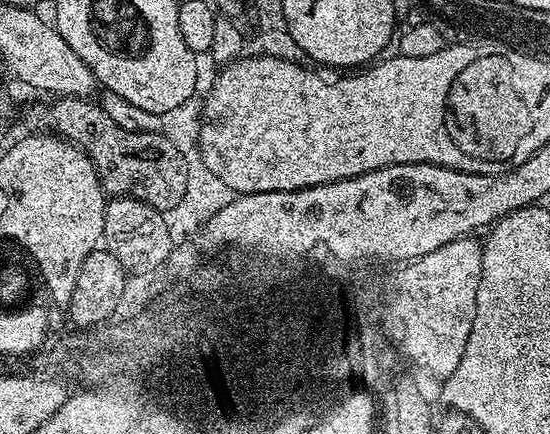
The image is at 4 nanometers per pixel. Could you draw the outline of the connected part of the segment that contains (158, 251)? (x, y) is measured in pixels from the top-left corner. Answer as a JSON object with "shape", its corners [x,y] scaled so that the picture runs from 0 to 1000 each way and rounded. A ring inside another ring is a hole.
{"shape":[[[235,449],[204,454],[191,465],[187,567],[225,613],[227,627],[267,636],[307,590],[309,528],[300,488],[280,482]]]}

